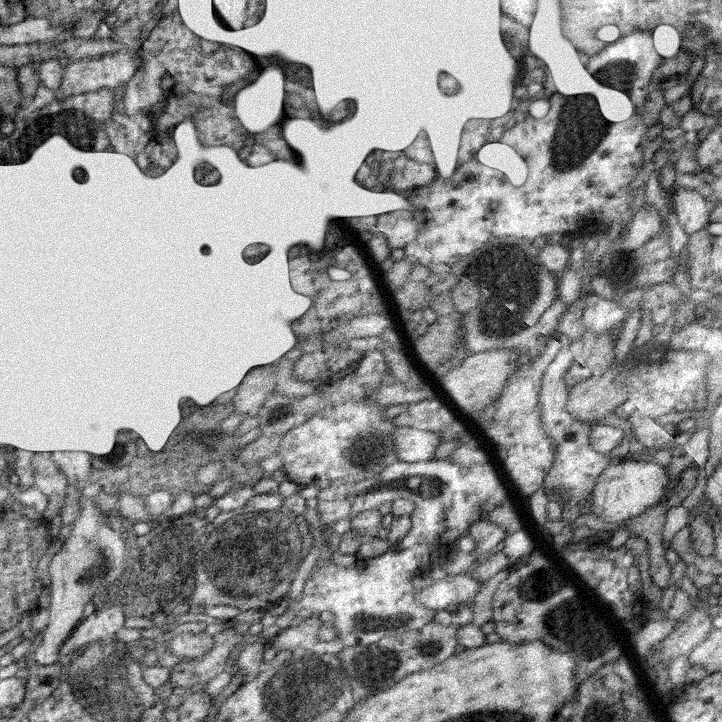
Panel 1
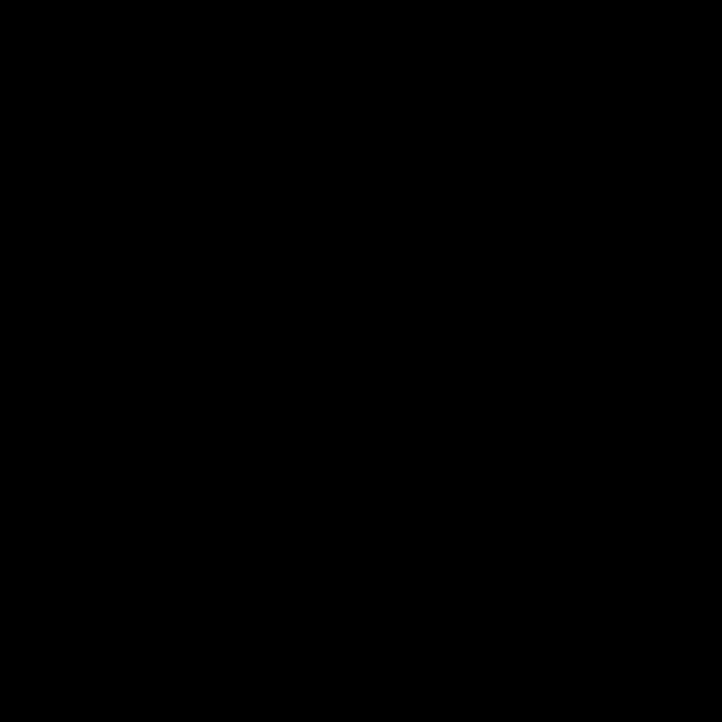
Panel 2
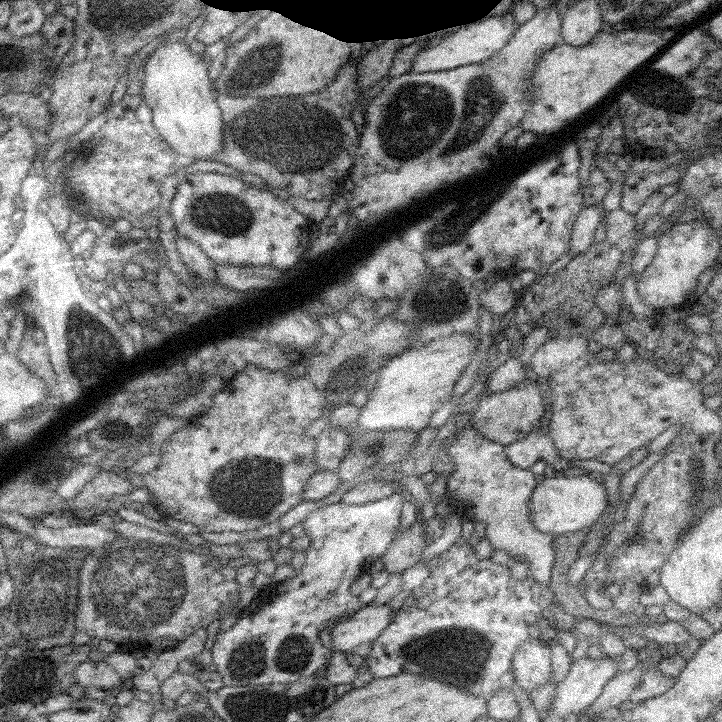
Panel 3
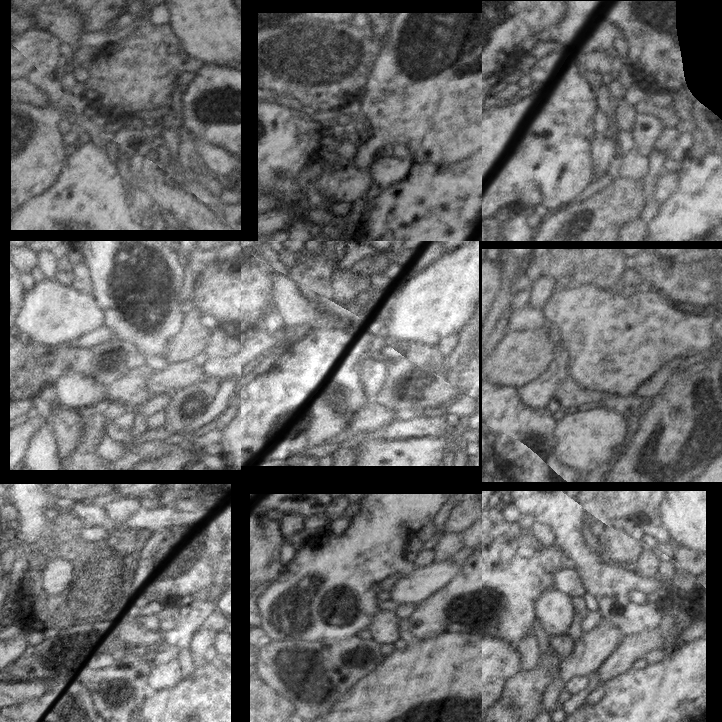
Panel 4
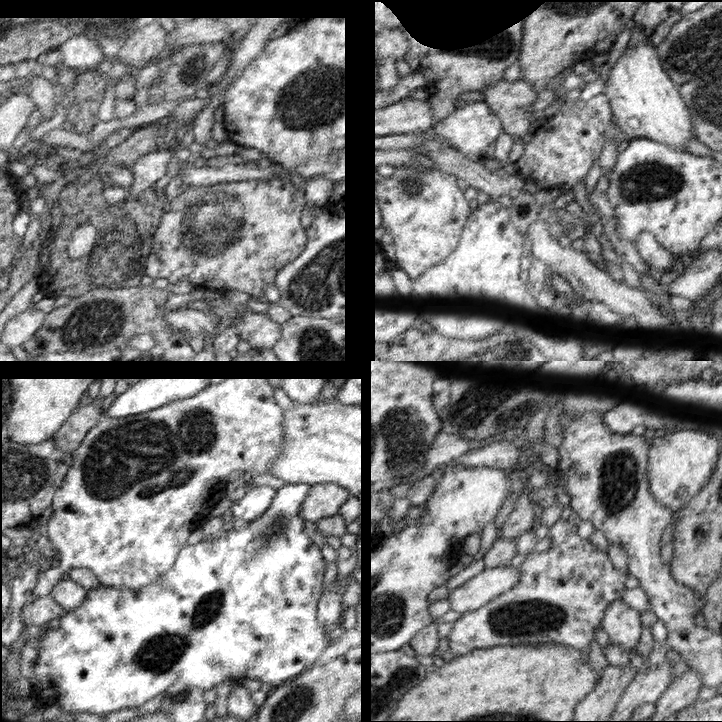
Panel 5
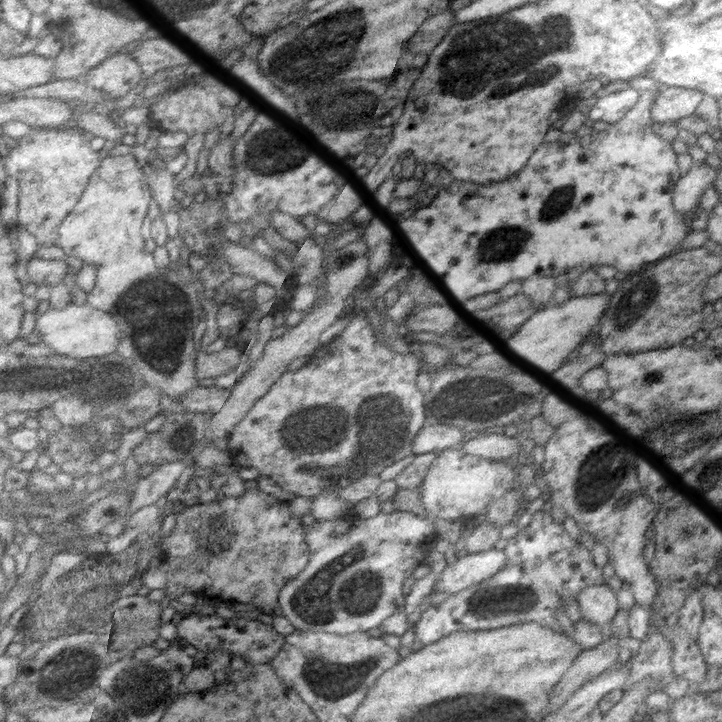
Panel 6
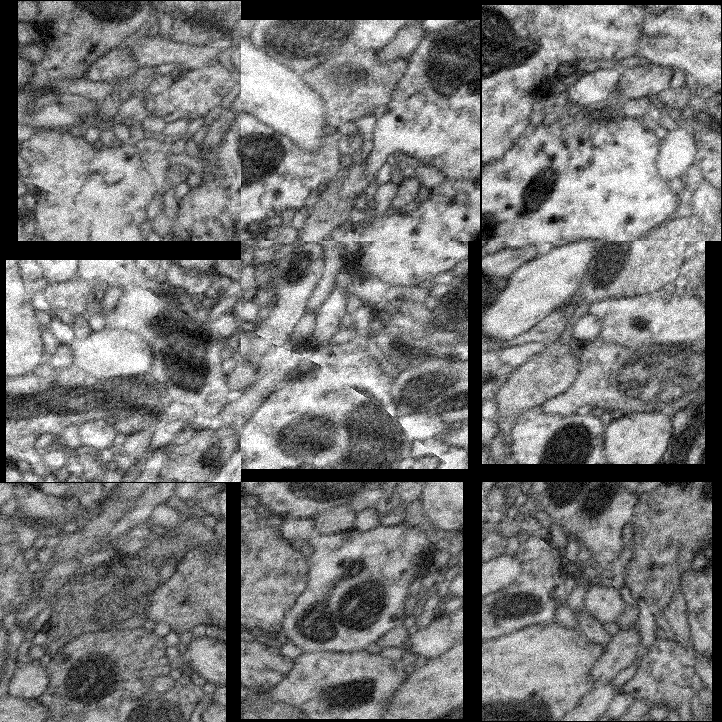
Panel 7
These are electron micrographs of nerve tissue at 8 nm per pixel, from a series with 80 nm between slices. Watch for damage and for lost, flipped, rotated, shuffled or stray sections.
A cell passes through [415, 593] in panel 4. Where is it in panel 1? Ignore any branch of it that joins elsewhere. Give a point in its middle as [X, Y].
[443, 594]

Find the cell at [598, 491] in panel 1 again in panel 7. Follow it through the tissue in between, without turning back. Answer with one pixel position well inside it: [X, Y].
[635, 444]

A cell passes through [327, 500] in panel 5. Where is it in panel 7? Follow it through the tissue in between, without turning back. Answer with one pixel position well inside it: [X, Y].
[645, 82]

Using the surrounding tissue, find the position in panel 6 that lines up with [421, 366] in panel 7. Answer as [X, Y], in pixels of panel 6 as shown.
[453, 374]

